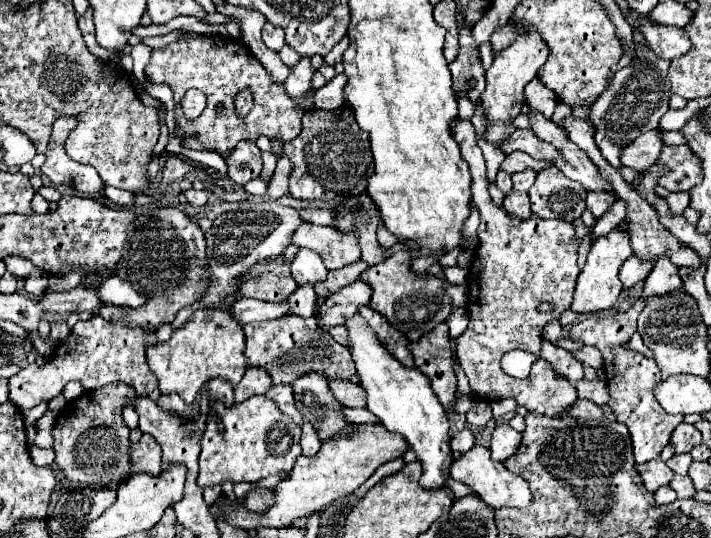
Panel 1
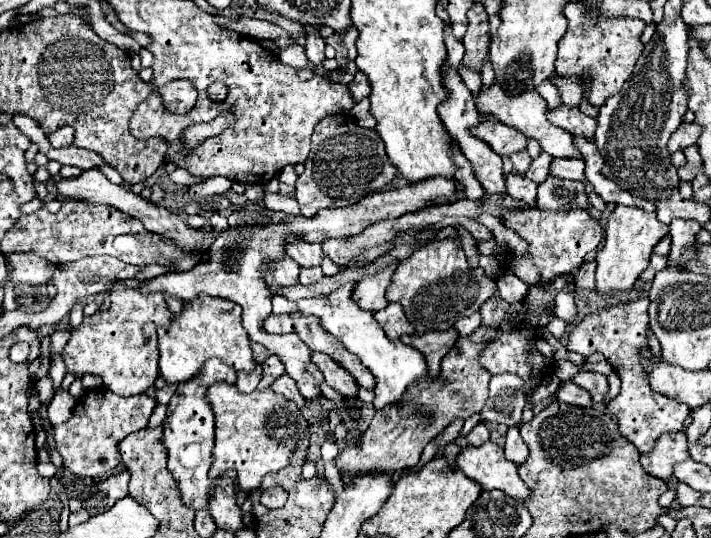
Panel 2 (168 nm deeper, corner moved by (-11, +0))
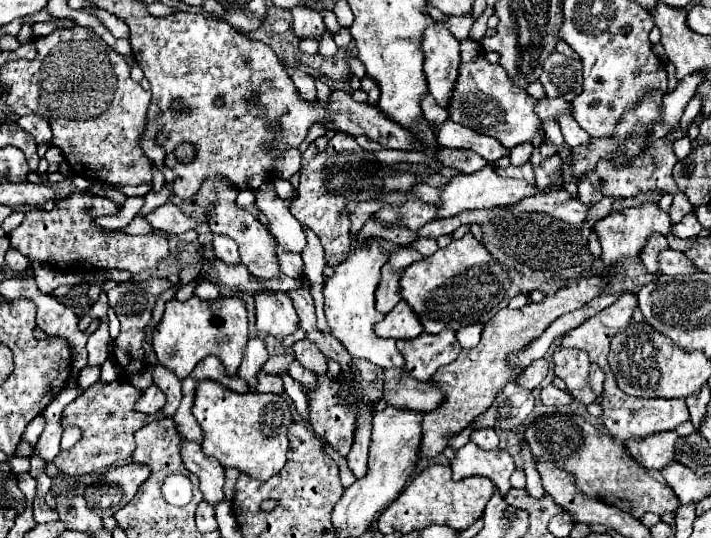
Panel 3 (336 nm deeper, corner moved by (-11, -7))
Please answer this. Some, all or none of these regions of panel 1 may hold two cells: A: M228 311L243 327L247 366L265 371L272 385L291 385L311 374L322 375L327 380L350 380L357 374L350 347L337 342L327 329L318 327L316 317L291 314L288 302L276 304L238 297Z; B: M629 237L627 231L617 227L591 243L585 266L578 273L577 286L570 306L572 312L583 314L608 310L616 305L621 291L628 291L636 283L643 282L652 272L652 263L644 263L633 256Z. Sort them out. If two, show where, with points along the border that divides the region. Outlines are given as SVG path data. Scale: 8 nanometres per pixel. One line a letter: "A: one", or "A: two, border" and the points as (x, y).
A: two, border (290, 314), (279, 315), (271, 319), (250, 321), (242, 326)
B: two, border (632, 255), (618, 268), (618, 279), (623, 290)

